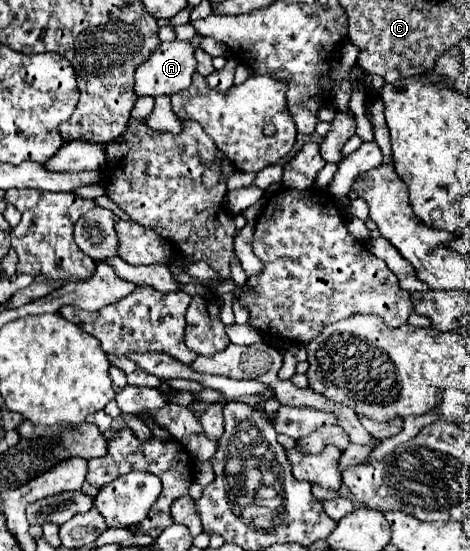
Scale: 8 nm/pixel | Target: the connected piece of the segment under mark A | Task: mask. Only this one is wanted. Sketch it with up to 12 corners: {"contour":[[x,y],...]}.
{"contour":[[164,42],[136,70],[136,94],[192,84],[192,44]]}

